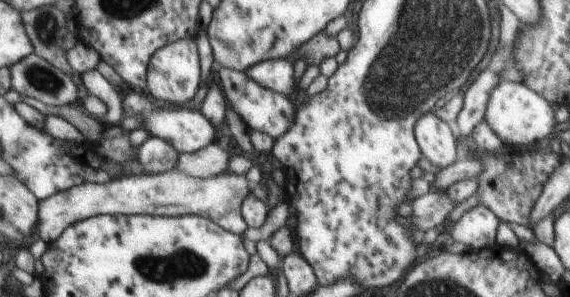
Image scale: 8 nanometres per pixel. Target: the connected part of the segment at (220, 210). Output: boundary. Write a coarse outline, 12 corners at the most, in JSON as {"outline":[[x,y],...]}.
{"outline":[[176,167],[76,185],[38,203],[47,244],[101,214],[196,215],[243,234],[245,175]]}

